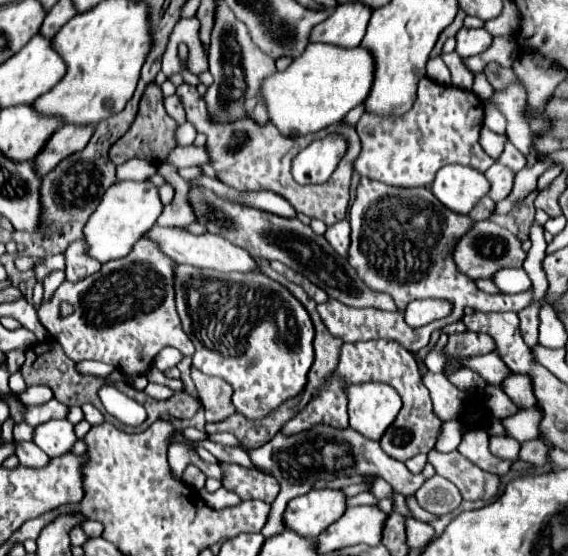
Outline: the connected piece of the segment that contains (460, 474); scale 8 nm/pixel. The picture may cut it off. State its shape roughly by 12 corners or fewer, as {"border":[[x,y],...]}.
{"border":[[430,451],[436,473],[464,499],[492,499],[498,475],[458,451]]}

